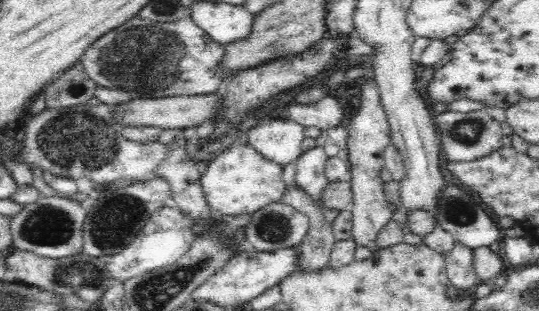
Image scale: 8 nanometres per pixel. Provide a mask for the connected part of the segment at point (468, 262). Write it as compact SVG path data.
M458 242L444 255L448 283L452 284L460 295L472 292L477 285L476 272L472 266L472 248Z

